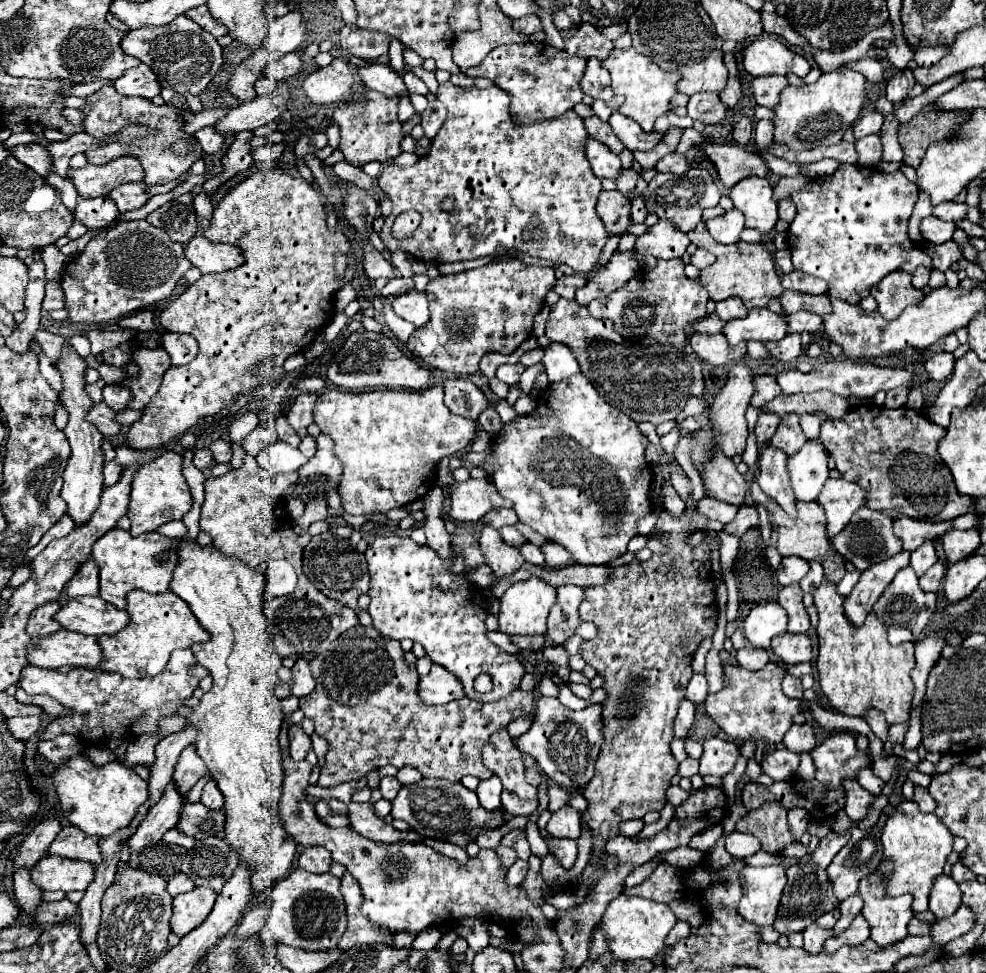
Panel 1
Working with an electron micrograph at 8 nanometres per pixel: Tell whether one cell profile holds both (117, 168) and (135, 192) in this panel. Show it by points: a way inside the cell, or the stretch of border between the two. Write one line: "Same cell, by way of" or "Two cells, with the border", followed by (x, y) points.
Two cells, with the border (107, 196), (107, 194), (110, 193), (112, 189), (115, 189), (120, 185), (131, 182), (144, 182)

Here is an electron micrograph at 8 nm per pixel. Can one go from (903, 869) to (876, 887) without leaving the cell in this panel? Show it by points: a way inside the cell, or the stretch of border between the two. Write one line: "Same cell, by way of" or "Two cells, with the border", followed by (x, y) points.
Two cells, with the border (886, 857), (894, 862), (893, 873), (889, 881), (891, 894), (895, 896), (903, 894), (912, 895), (911, 908), (915, 912)

